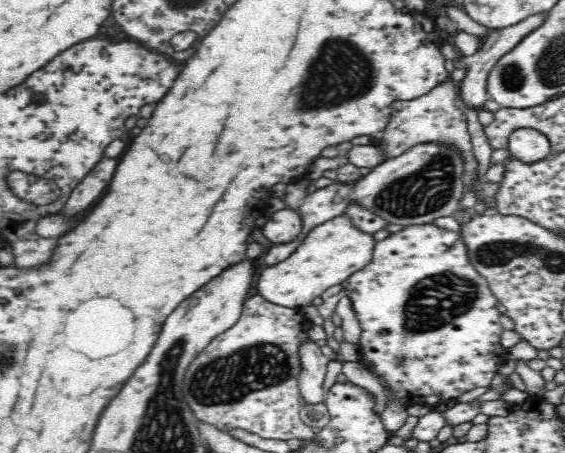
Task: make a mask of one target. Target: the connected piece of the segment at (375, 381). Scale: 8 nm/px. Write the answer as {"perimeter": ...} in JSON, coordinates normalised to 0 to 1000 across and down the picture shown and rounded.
{"perimeter":[[[605,797],[604,821],[616,832],[619,843],[646,857],[660,872],[660,907],[674,916],[685,898],[685,874],[671,837],[646,815],[637,797]]]}

